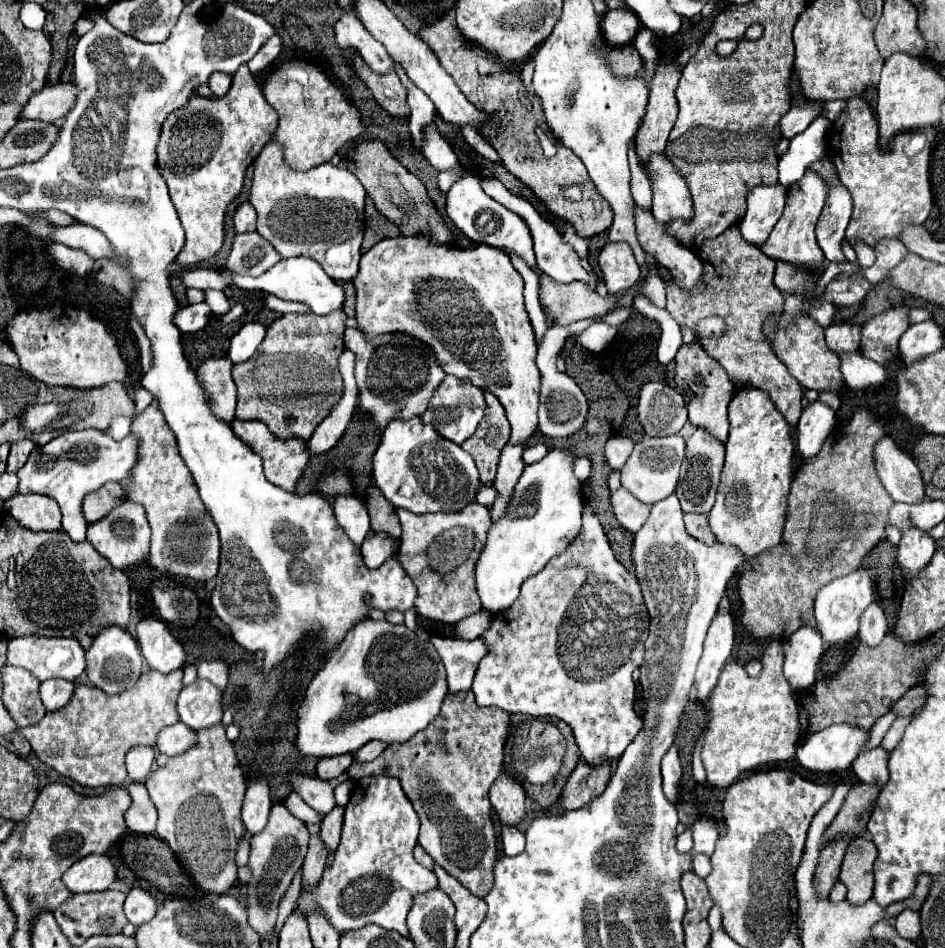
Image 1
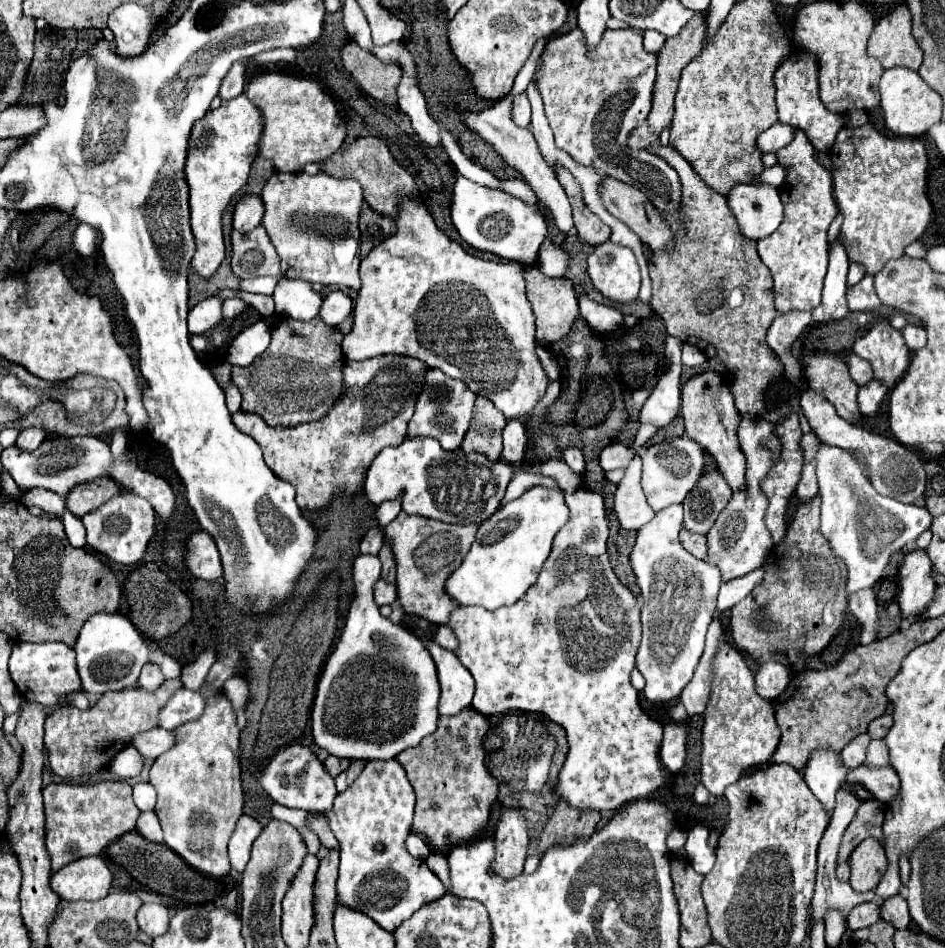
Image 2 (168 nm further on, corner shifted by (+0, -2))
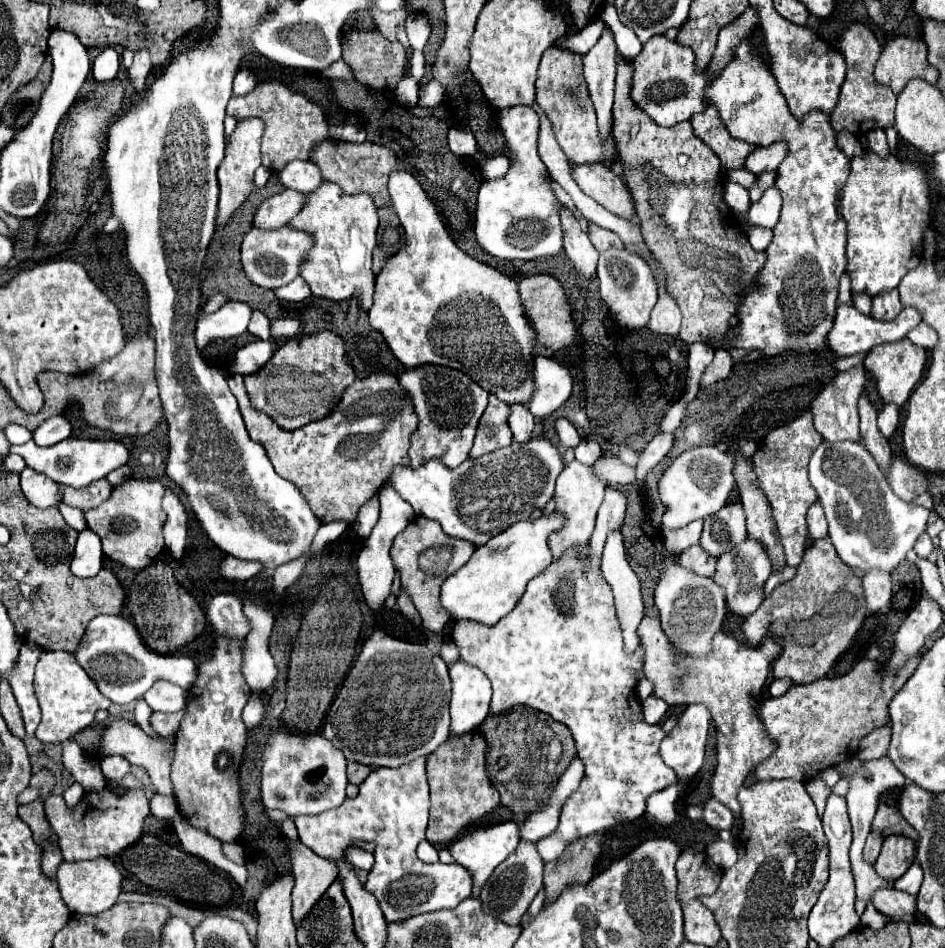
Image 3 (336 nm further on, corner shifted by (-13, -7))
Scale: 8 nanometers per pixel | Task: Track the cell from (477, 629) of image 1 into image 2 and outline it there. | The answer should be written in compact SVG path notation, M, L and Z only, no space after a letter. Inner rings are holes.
M442 625L442 627L436 631L434 641L436 641L438 645L450 649L450 651L456 651L456 649L458 649L458 637L456 637L456 633L454 633L448 625Z

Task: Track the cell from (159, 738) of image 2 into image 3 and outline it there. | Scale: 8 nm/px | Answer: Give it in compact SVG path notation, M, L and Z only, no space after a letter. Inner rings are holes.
M119 718L119 720L111 720L111 722L105 726L103 738L99 740L99 750L97 750L97 756L99 756L99 758L115 756L115 754L127 758L131 764L145 766L145 770L149 772L151 782L153 782L153 786L155 786L155 792L157 792L157 794L163 794L163 796L169 796L169 798L173 798L173 800L177 800L175 790L173 790L173 784L171 784L171 778L169 778L173 746L169 746L167 742L149 738L137 724L133 724L131 720Z

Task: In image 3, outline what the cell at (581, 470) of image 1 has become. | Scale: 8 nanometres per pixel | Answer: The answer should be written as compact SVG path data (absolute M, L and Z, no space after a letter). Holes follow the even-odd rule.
M583 440L583 442L575 448L575 458L577 458L579 462L583 462L583 464L589 464L589 466L591 466L599 456L601 456L601 448L599 448L597 442L587 442L587 440Z

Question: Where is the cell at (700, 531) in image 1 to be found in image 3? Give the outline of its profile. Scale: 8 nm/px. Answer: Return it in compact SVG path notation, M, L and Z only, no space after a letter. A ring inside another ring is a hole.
M699 544L687 548L681 556L679 556L679 564L699 576L713 576L715 574L715 562L717 558L711 558Z

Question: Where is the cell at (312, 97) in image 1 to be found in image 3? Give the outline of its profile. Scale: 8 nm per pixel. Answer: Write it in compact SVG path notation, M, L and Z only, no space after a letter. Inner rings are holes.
M263 82L247 96L233 96L227 104L227 114L235 120L255 116L265 122L261 138L261 164L273 172L279 172L287 162L295 158L307 160L313 144L327 140L329 136L323 108L309 102L301 94L289 92L281 82Z

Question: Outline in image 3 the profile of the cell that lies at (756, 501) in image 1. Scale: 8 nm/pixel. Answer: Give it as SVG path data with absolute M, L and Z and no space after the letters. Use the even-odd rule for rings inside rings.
M747 540L743 546L735 548L733 552L723 554L717 560L717 572L715 572L713 580L725 590L727 610L741 616L741 618L747 618L765 600L763 598L763 586L765 586L769 574L771 574L771 568L767 566L767 554L763 554L763 546L755 546L755 542Z

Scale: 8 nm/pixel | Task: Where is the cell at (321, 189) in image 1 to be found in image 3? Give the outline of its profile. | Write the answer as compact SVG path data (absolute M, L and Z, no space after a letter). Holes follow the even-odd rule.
M323 182L315 192L307 196L307 206L289 222L297 230L309 232L315 238L307 264L303 264L301 278L309 284L313 296L333 302L357 302L361 310L371 308L375 274L371 270L371 254L377 246L377 208L367 194L347 196L331 182Z

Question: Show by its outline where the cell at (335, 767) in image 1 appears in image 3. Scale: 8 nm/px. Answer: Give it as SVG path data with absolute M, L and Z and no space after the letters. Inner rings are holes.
M357 762L347 764L347 778L349 778L351 784L359 786L369 776L369 772L371 772L371 768L365 766L365 764L357 764Z

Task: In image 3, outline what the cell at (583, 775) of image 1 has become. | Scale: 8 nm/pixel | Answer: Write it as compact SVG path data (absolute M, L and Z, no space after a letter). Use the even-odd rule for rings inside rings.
M601 834L579 838L555 862L545 864L545 904L559 898L559 894L571 884L587 884L593 878L601 840Z

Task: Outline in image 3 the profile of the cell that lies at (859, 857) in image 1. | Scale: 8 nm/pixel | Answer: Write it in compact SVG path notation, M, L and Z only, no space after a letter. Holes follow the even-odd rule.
M887 836L875 862L877 874L887 880L897 880L903 876L915 860L915 848L915 842L907 836Z

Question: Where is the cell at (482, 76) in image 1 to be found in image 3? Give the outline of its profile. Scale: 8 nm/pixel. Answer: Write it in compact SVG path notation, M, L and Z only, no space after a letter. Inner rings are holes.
M589 226L589 238L591 238L591 244L599 252L605 252L609 248L623 248L623 242L621 242L621 238L615 232L603 230L599 226Z

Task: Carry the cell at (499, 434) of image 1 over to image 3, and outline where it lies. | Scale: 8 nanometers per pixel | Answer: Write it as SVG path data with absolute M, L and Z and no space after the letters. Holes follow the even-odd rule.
M489 396L489 406L483 412L475 436L475 444L471 448L471 458L479 458L487 452L493 452L497 448L505 448L511 444L511 430L507 424L509 406L501 402L497 396Z

